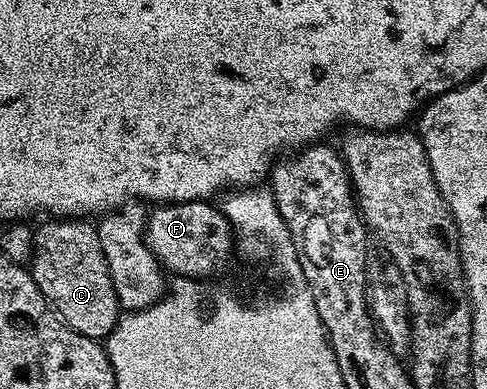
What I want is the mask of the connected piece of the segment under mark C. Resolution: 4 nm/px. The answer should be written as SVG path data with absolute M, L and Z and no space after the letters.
M81 217L46 220L41 228L33 231L31 274L35 285L39 285L49 306L68 327L92 339L104 340L115 329L123 308L117 300L115 285L111 285L107 257L103 257L96 226Z

